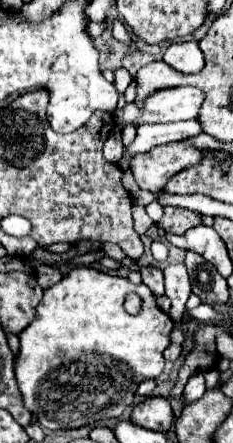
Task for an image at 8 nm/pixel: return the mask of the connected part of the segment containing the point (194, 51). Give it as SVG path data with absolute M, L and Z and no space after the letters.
M173 42L163 54L163 62L183 74L197 74L205 60L197 42Z

